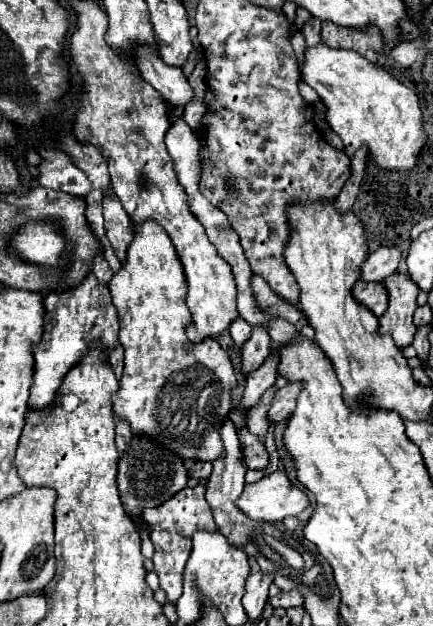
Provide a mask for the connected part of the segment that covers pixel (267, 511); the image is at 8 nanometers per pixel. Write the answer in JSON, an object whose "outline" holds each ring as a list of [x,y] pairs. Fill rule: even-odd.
{"outline":[[[277,470],[255,484],[245,484],[237,506],[253,520],[275,522],[287,516],[299,516],[309,506],[309,498],[287,480],[283,470]]]}

